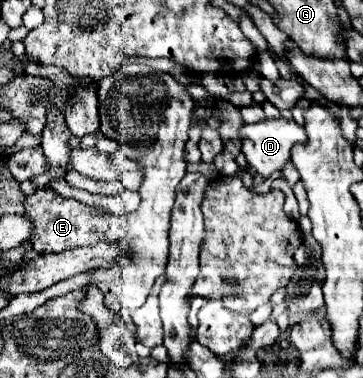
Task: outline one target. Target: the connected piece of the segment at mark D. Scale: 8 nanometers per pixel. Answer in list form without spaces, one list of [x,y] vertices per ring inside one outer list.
[[[265,119],[261,123],[255,125],[245,125],[241,129],[241,137],[243,137],[243,147],[241,151],[247,157],[247,163],[263,177],[271,177],[277,171],[283,171],[283,167],[291,161],[291,147],[293,143],[305,143],[307,141],[307,133],[303,127],[299,127],[293,119]]]

